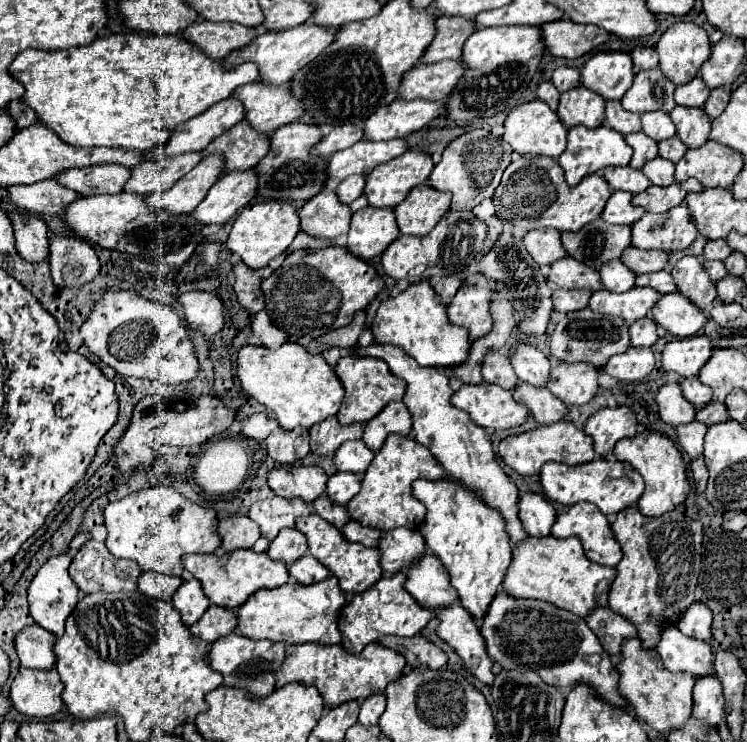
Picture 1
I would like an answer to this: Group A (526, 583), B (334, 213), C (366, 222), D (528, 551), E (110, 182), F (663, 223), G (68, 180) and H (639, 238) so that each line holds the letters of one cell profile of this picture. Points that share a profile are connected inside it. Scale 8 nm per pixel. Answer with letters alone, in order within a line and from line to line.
A D
B
C
E G
F H

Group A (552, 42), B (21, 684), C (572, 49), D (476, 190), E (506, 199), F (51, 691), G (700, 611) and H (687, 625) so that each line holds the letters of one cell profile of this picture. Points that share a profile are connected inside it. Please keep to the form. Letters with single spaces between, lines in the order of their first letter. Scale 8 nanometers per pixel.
A C
B F
D
E
G H

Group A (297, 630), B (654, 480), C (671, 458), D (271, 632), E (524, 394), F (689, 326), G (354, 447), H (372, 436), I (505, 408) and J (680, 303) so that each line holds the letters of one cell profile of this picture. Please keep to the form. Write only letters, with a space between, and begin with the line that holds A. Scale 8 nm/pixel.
A D
B C
E
F J
G
H
I

